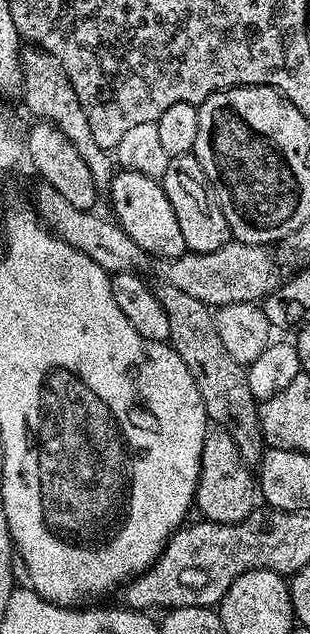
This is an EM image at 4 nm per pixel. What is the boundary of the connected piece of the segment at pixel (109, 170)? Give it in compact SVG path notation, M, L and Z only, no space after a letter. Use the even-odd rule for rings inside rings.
M34 46L22 49L21 63L23 66L21 93L23 92L23 100L27 103L28 110L35 115L34 119L39 122L50 122L57 130L61 130L61 134L69 138L69 142L89 168L89 174L93 174L95 185L100 190L110 189L117 165L108 149L97 146L97 138L93 138L93 130L89 130L89 118L85 118L85 110L77 98L77 90L73 90L69 78L61 70L59 63L42 48Z

